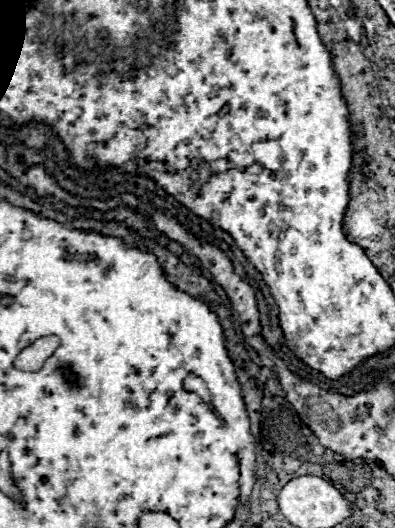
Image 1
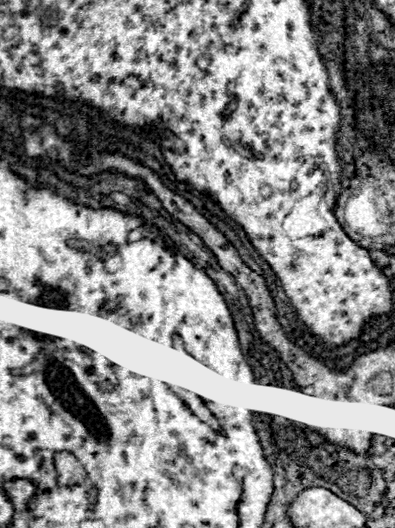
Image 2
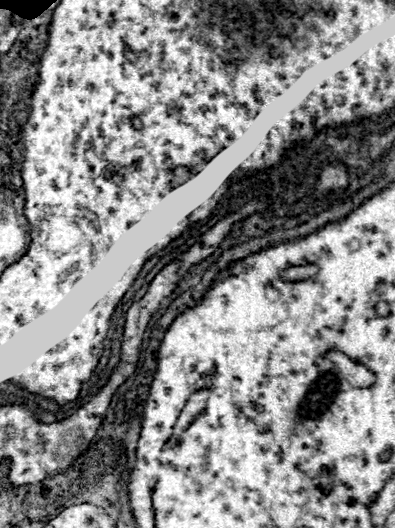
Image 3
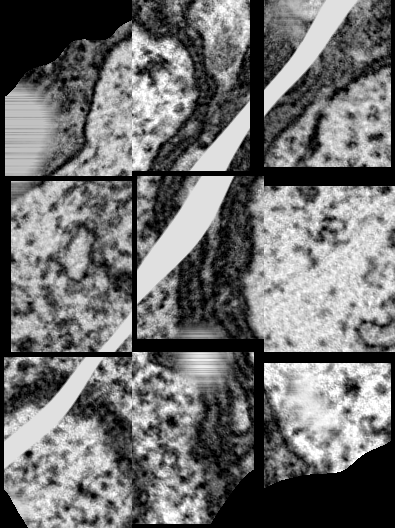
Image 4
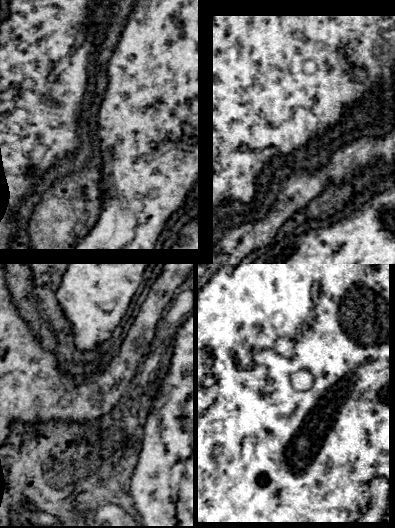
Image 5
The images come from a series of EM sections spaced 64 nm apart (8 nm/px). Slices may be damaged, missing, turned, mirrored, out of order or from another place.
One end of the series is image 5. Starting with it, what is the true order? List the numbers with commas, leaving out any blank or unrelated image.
5, 2, 3, 1, 4

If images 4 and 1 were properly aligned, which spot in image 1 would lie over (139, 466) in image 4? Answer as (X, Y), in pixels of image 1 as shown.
(58, 82)

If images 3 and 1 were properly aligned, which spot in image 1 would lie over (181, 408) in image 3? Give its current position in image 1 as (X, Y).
(207, 386)

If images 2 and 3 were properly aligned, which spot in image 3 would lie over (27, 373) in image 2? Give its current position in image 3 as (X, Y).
(360, 380)

